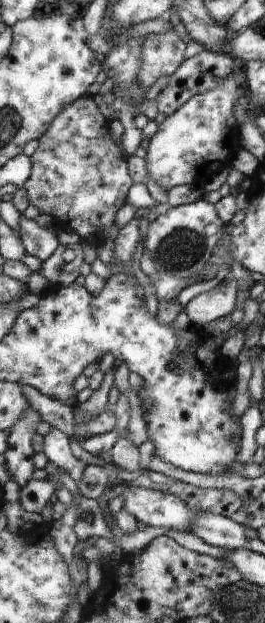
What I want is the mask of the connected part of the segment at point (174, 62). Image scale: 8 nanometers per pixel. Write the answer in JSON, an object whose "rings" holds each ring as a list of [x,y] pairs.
{"rings":[[[173,29],[144,39],[142,83],[147,92],[159,77],[171,75],[185,60],[185,41]]]}

